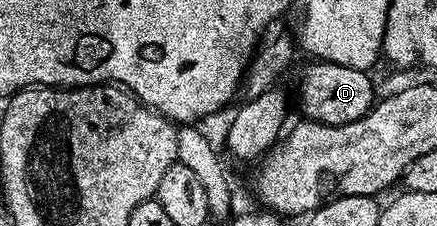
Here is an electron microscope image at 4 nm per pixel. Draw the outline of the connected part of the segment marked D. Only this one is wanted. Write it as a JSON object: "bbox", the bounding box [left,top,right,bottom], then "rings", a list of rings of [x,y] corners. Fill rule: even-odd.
{"bbox":[297,60,379,124],"rings":[[[317,60],[309,62],[301,72],[301,81],[297,84],[297,100],[301,103],[301,116],[306,120],[314,120],[320,124],[346,124],[355,122],[359,118],[366,116],[373,109],[379,93],[373,89],[372,75],[363,70],[355,70],[351,66],[339,66],[330,64],[328,60]]]}

